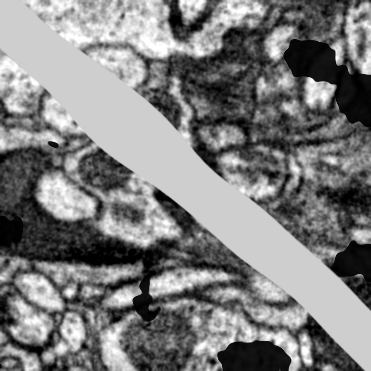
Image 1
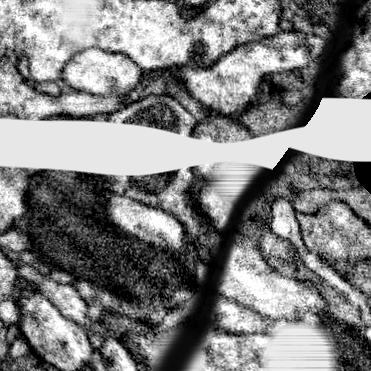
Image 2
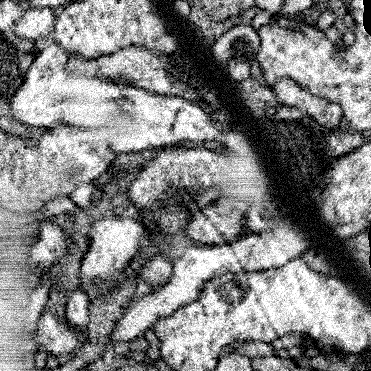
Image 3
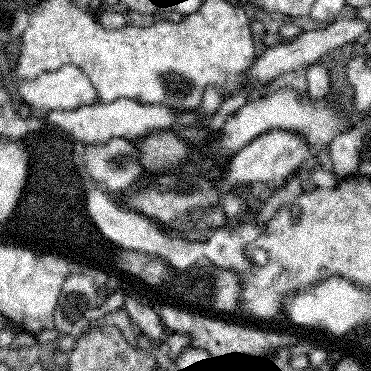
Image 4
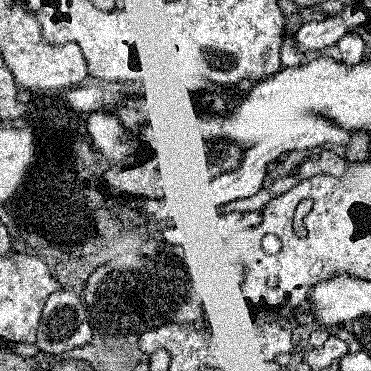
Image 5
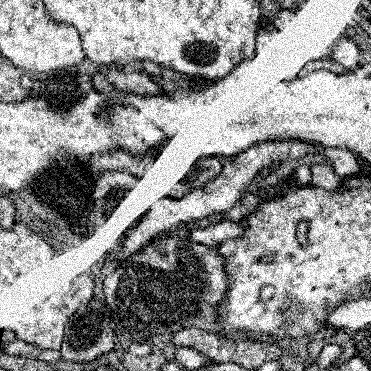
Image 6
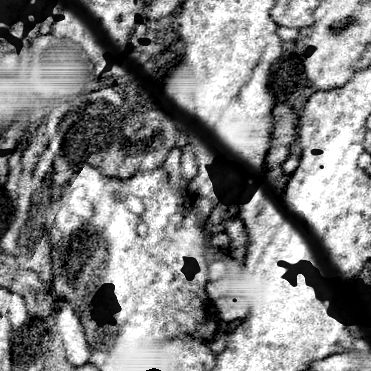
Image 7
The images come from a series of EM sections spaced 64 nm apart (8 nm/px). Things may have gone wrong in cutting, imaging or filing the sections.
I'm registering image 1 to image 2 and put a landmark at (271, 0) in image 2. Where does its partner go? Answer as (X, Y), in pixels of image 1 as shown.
(262, 0)

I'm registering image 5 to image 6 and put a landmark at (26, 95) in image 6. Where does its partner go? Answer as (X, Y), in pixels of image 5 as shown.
(23, 107)

